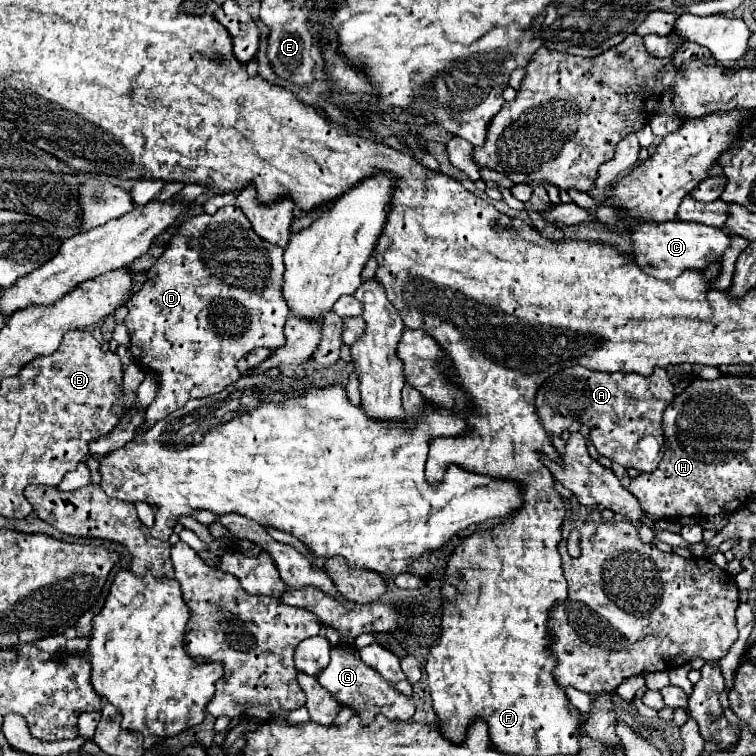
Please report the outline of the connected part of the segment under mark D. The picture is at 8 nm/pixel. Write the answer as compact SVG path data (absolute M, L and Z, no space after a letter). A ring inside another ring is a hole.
M224 206L214 216L198 214L188 218L168 242L162 256L146 274L142 288L126 302L126 326L130 330L130 352L136 364L158 374L160 386L154 402L146 410L146 428L182 408L192 398L218 394L240 378L236 362L258 346L276 350L284 346L282 328L290 308L282 298L284 262L278 246L264 242L244 218L238 206Z

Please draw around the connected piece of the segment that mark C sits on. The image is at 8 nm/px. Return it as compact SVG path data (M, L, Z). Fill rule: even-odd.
M664 222L664 224L640 224L632 232L632 256L634 262L648 274L660 280L672 280L684 270L702 270L706 264L724 256L730 246L730 236L718 228L696 222Z

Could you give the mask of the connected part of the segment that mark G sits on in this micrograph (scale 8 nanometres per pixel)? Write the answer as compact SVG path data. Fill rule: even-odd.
M338 644L330 650L330 664L320 672L318 682L332 694L332 698L336 698L336 702L340 702L340 706L352 708L360 718L368 718L370 714L382 714L394 722L406 722L414 716L412 698L400 694L394 686L384 682L384 678L376 674L376 670L368 668L360 660L358 650L348 644Z

